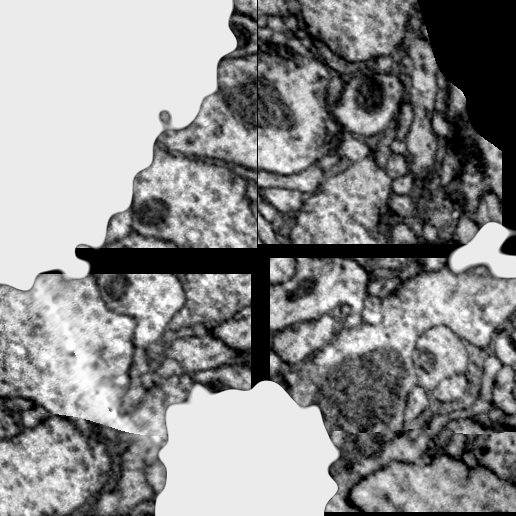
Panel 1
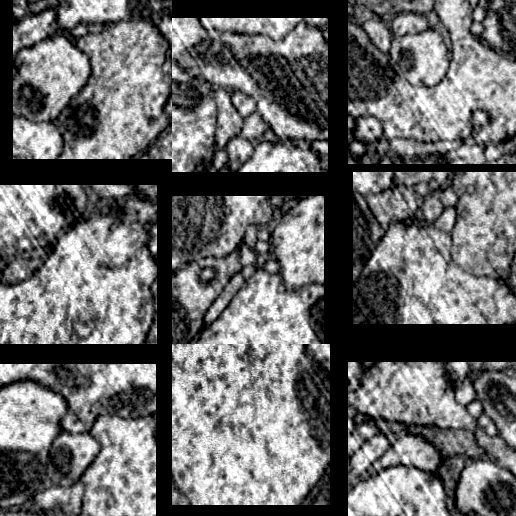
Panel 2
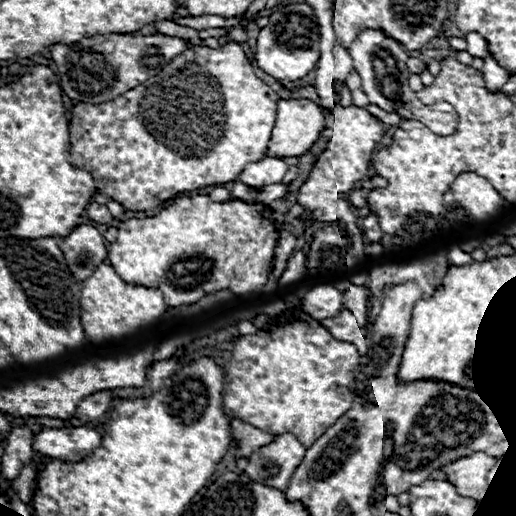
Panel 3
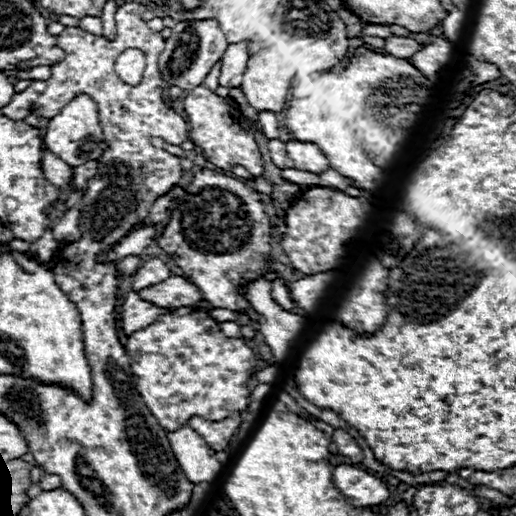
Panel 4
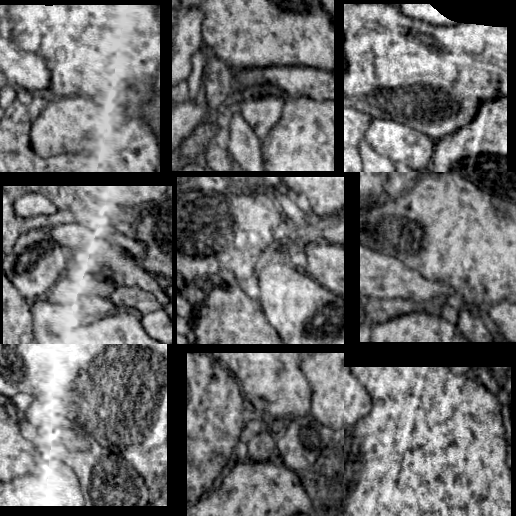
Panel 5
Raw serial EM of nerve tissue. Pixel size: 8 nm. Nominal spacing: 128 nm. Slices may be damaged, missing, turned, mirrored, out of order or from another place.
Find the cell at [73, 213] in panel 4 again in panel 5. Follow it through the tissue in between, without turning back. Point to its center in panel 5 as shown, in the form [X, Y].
[179, 94]

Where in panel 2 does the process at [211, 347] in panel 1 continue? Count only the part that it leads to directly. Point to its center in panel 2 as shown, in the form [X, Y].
[30, 30]

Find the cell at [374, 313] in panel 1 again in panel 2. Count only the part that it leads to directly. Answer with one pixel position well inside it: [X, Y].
[369, 130]

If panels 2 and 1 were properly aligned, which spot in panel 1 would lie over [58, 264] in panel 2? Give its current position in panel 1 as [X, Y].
[40, 388]

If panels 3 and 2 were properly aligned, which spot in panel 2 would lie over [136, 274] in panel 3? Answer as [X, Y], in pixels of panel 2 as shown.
[60, 154]

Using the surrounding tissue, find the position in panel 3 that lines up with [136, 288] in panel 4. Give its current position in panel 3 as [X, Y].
[361, 285]

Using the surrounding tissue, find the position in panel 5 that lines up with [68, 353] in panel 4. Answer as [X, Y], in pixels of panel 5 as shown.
[282, 46]

